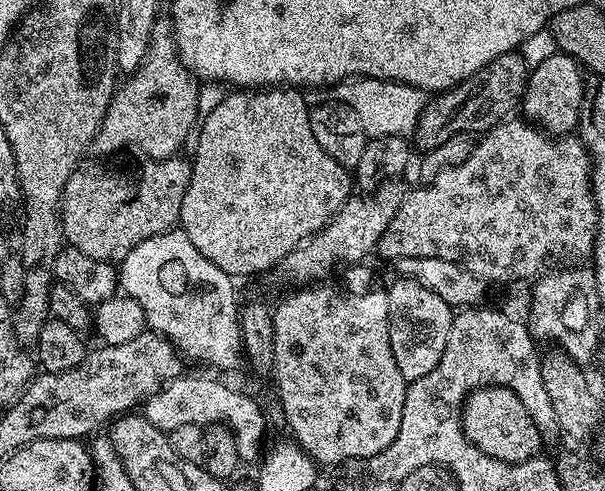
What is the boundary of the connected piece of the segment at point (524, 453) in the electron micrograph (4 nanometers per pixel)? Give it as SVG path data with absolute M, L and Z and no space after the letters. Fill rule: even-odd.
M478 388L470 392L463 402L463 433L473 446L477 446L494 460L520 464L540 455L539 447L545 443L539 427L533 422L529 410L521 406L517 394L508 388Z

